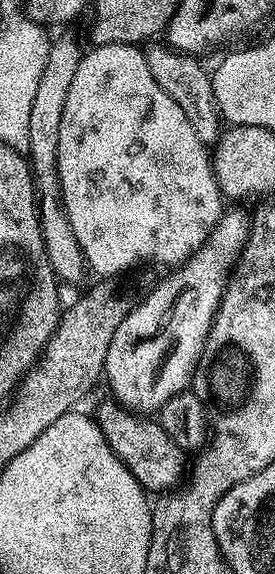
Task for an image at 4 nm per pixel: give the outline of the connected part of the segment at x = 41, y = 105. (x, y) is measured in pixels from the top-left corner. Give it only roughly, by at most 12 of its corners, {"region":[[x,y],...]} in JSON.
{"region":[[53,39],[30,111],[27,159],[52,271],[84,255],[60,198],[58,126],[82,47]]}

